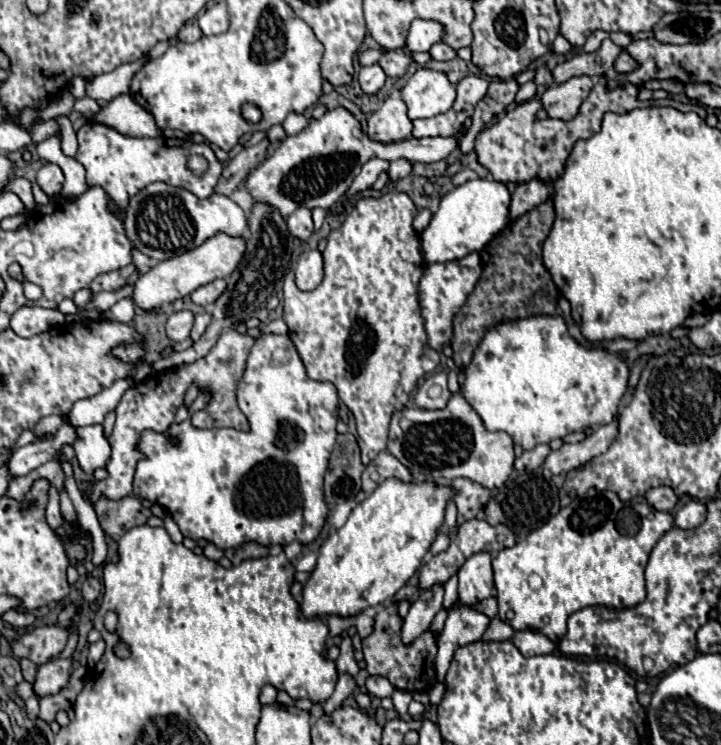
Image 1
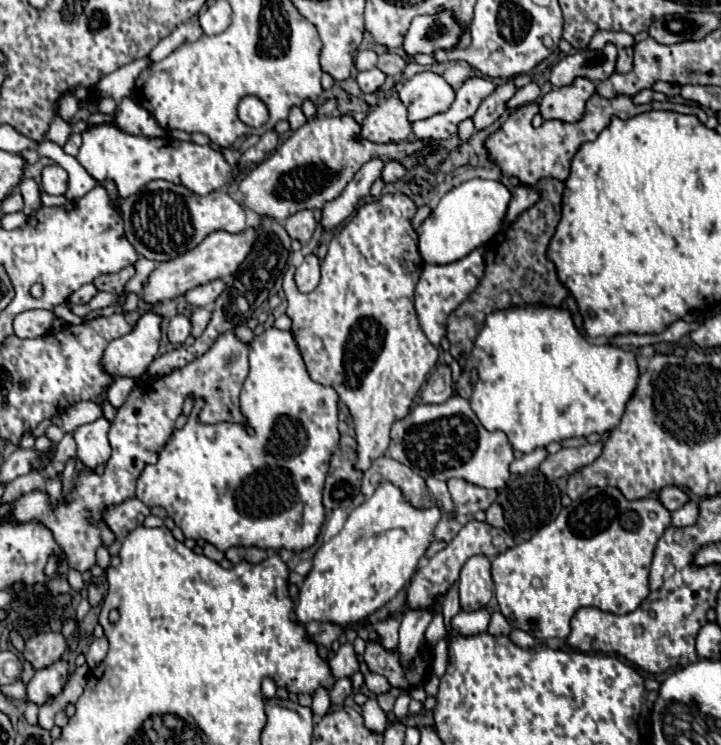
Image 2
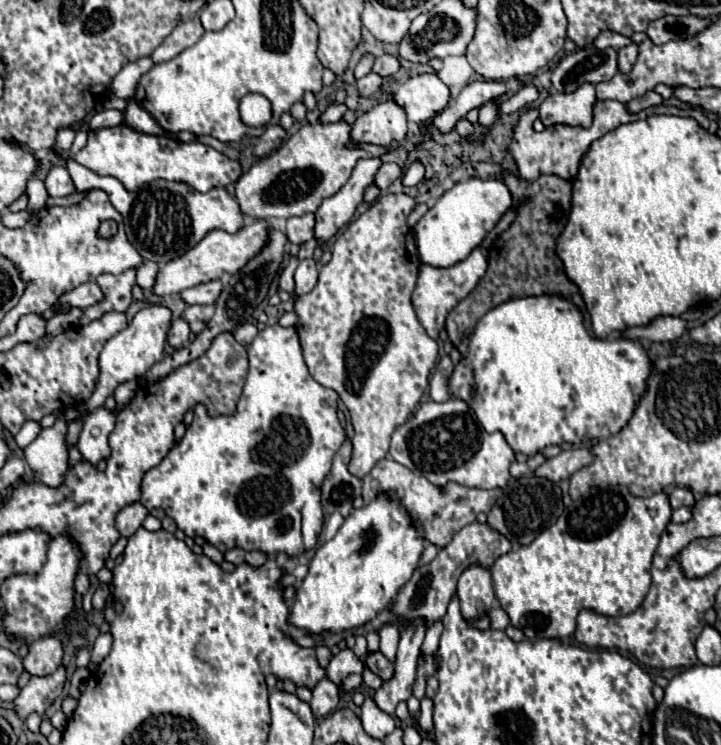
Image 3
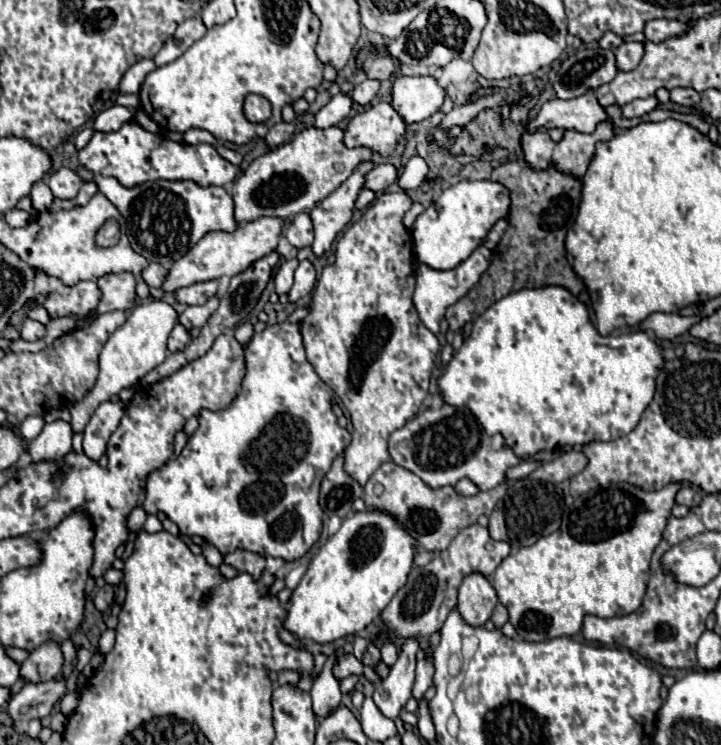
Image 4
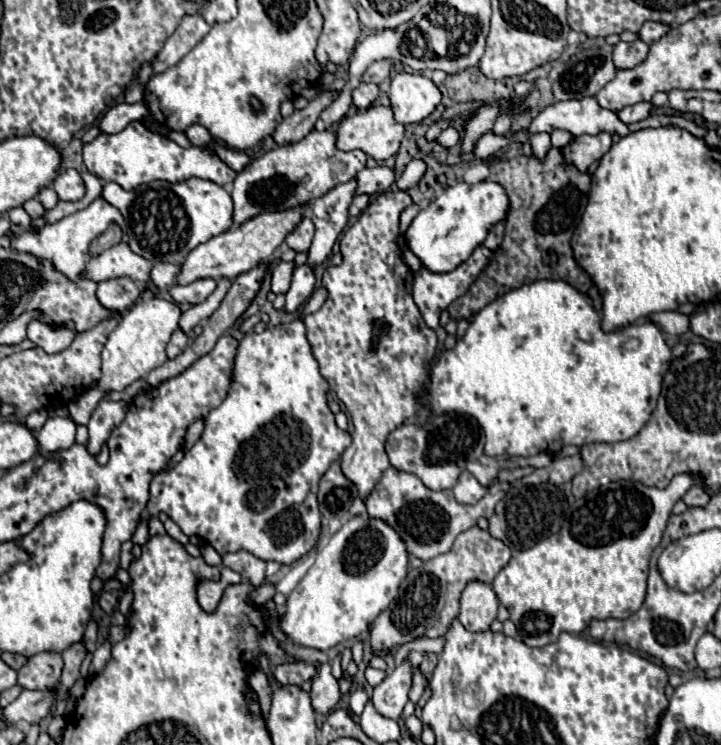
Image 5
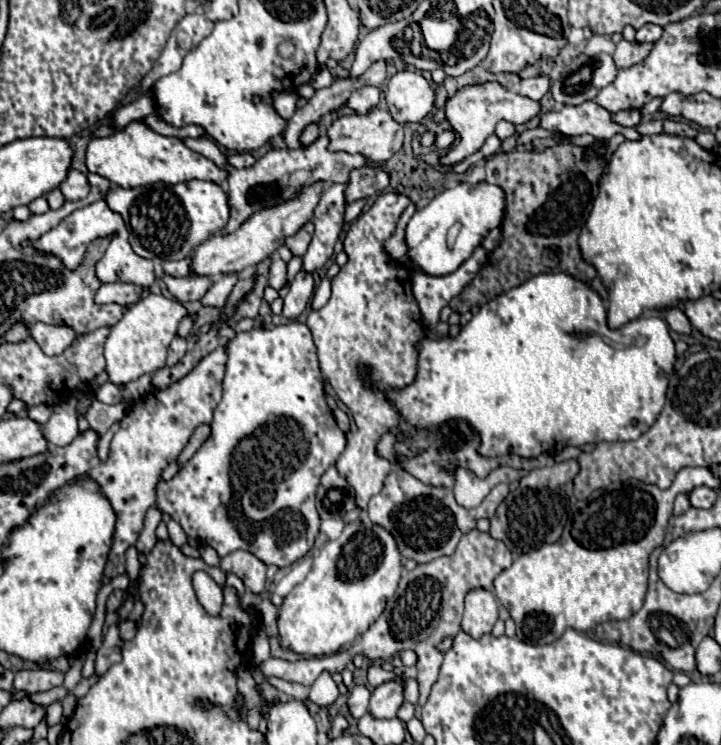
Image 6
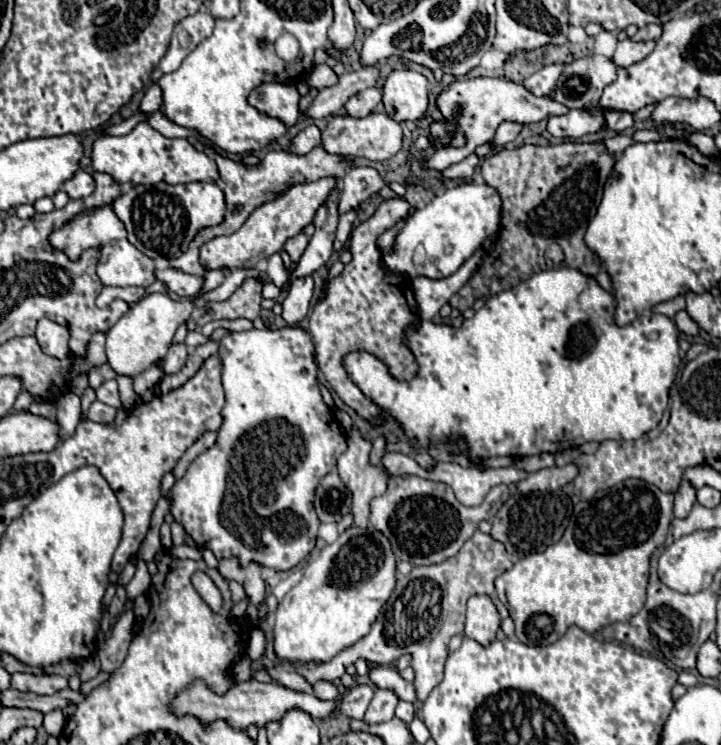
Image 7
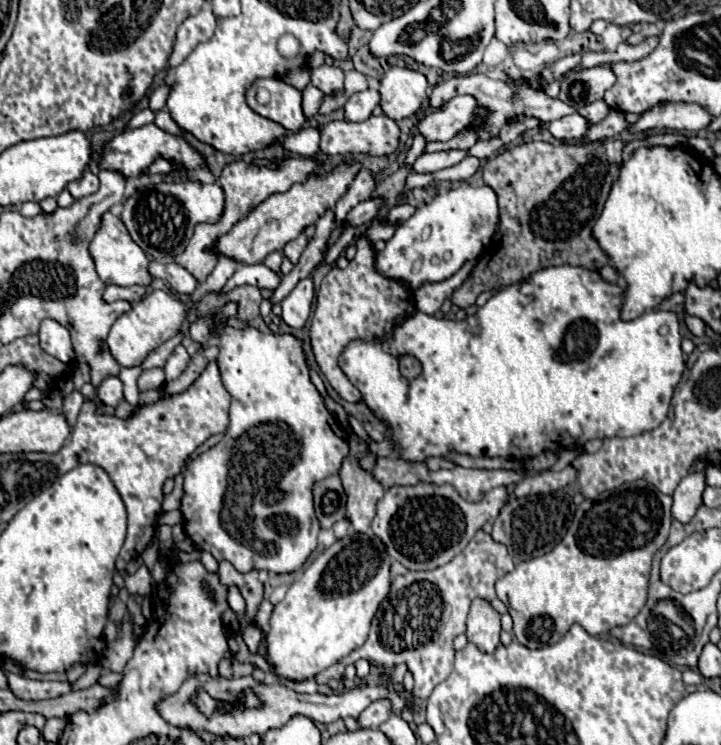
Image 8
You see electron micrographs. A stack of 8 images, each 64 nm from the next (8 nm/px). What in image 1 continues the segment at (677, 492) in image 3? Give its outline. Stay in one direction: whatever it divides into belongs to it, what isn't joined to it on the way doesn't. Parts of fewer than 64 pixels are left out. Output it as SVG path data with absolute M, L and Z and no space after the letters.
M660 486L660 488L648 490L646 498L656 510L666 510L666 512L670 512L680 502L680 496L668 486Z

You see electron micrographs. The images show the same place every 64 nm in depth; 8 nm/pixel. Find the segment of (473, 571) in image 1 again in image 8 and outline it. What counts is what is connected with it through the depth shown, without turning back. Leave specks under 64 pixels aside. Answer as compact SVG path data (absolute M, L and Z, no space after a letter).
M474 600L468 614L466 636L480 652L494 652L500 646L500 614L484 600Z

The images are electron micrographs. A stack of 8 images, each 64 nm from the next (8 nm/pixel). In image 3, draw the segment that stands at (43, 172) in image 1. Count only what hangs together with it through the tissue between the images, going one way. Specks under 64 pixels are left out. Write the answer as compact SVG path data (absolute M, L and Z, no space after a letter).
M56 166L48 172L44 180L50 196L70 196L76 192L76 186L72 184L72 178L68 176L68 170L64 166Z

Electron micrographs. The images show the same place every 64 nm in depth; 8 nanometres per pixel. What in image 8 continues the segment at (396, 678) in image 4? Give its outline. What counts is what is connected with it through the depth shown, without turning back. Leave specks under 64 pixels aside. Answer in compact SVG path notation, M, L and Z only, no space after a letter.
M376 700L356 720L358 720L360 728L378 728L384 720L388 720L390 714L392 714L390 702L388 700Z

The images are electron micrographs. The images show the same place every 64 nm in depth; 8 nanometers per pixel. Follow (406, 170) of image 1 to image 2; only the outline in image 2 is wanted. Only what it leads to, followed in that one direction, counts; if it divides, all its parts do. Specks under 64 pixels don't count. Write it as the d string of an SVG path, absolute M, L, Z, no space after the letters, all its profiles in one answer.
M386 162L384 168L382 168L382 180L384 184L392 184L396 180L400 180L402 176L406 174L406 168L400 164L400 162Z

